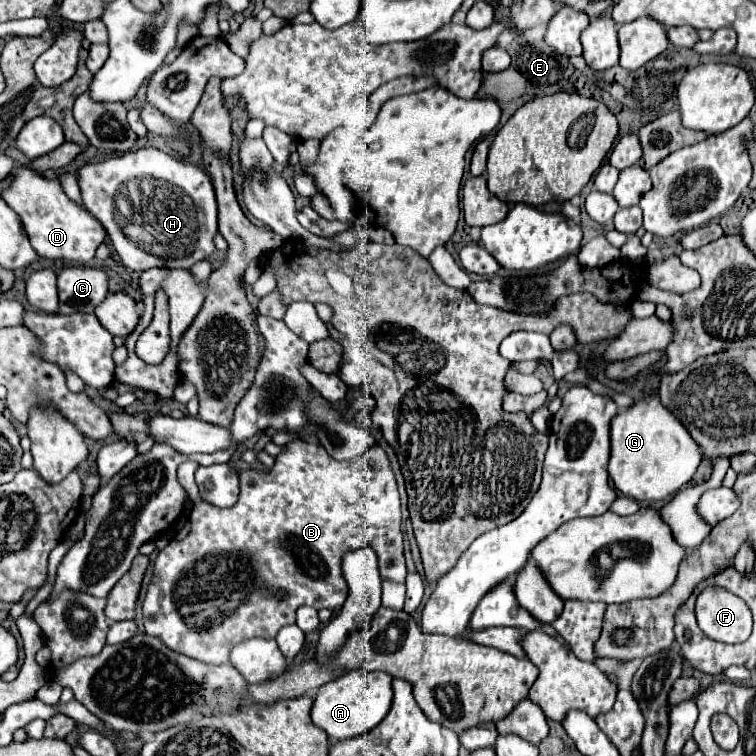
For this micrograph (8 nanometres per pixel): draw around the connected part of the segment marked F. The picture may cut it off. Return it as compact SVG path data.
M708 586L700 592L696 618L702 632L718 642L736 644L752 632L752 612L746 602L722 588Z

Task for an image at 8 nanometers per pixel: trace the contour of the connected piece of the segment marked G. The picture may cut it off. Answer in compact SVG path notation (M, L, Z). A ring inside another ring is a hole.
M656 390L634 402L628 410L618 412L610 422L608 474L614 480L614 486L636 502L658 502L672 496L692 480L700 462L700 446L686 426L662 406Z

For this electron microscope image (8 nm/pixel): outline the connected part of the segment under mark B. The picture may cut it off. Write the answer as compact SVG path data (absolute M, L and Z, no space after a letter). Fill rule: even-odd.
M294 440L288 444L286 452L276 458L276 464L268 474L258 474L254 470L238 472L240 498L228 510L218 510L216 506L199 502L194 476L198 466L188 460L178 467L178 481L195 500L194 510L184 528L164 550L160 550L154 562L154 578L142 604L146 634L158 636L174 652L206 664L224 664L228 662L232 646L238 642L254 636L274 638L282 626L294 624L294 614L304 604L316 610L336 610L344 604L348 594L348 586L340 574L342 556L364 544L376 548L382 578L404 582L406 562L400 528L400 494L386 452L380 446L374 446L374 450L358 462L338 462L330 458L321 445Z

